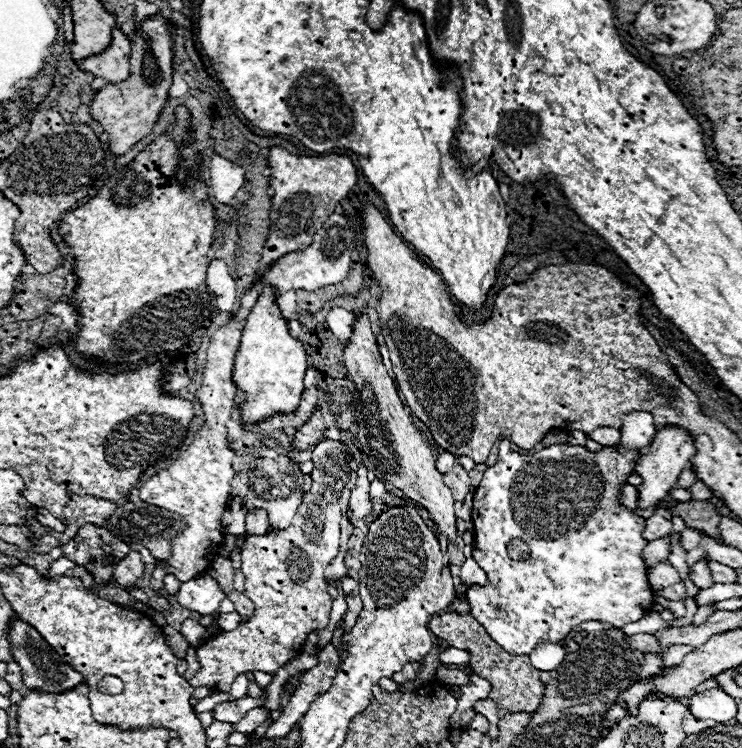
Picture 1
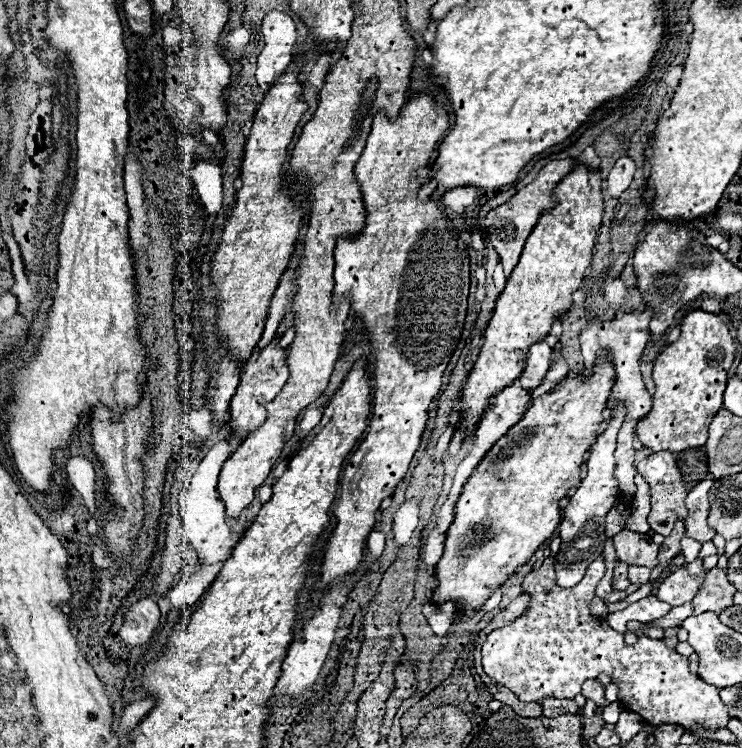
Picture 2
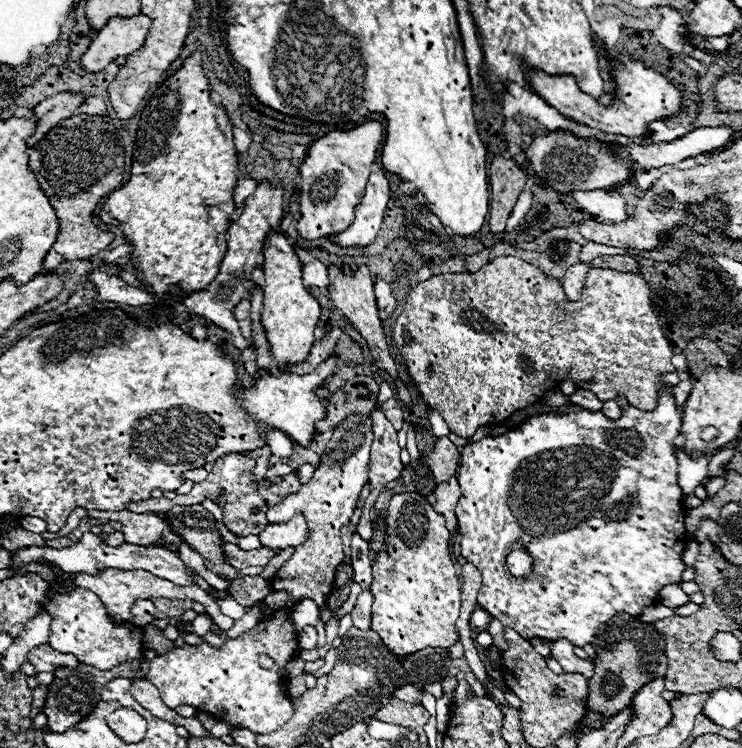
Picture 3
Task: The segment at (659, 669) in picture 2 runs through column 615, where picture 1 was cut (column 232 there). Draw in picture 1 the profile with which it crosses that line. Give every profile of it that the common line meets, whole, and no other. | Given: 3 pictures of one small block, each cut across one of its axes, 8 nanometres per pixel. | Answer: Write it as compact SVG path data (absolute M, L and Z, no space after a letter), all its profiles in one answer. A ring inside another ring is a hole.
M324 440L316 444L312 450L312 488L302 496L302 504L292 520L292 526L278 532L278 534L262 534L262 536L250 536L242 548L242 574L246 578L244 582L244 594L250 598L254 604L254 614L248 620L242 620L238 628L232 632L220 632L216 636L206 638L198 648L196 656L200 662L200 670L196 676L190 680L194 688L198 686L208 686L212 692L222 692L228 690L234 678L242 672L266 672L274 674L280 666L284 666L288 660L296 658L302 650L302 644L306 640L306 634L316 628L326 628L330 620L330 608L332 600L326 592L326 580L324 580L324 570L336 558L338 554L338 544L340 544L340 522L342 522L342 510L338 506L338 496L342 488L348 482L350 476L350 466L348 466L348 448L342 442L334 440Z

